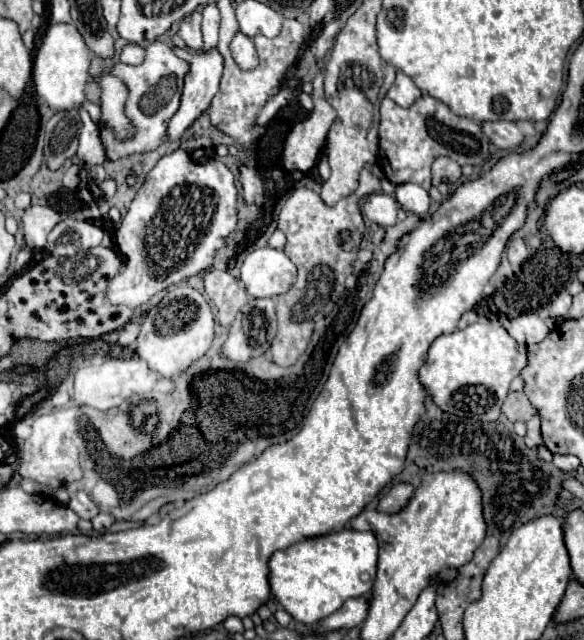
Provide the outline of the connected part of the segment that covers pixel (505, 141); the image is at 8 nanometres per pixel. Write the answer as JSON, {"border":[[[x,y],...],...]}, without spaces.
{"border":[[[497,120],[497,122],[481,122],[483,134],[497,146],[497,148],[515,148],[523,142],[523,134],[515,126],[515,122]]]}

